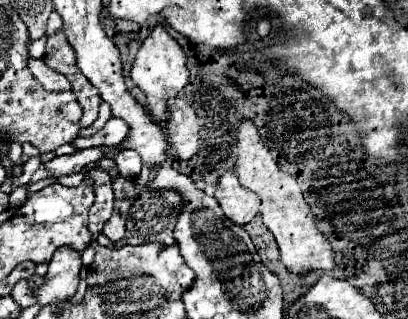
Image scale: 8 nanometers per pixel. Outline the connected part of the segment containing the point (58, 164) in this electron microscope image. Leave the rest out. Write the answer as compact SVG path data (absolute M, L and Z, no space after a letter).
M93 147L82 149L78 153L64 155L64 157L54 157L52 161L44 163L44 167L48 169L48 173L52 177L60 177L60 175L68 175L68 173L78 173L82 171L88 163L92 163L100 159L102 155L112 157L114 149L112 147Z

